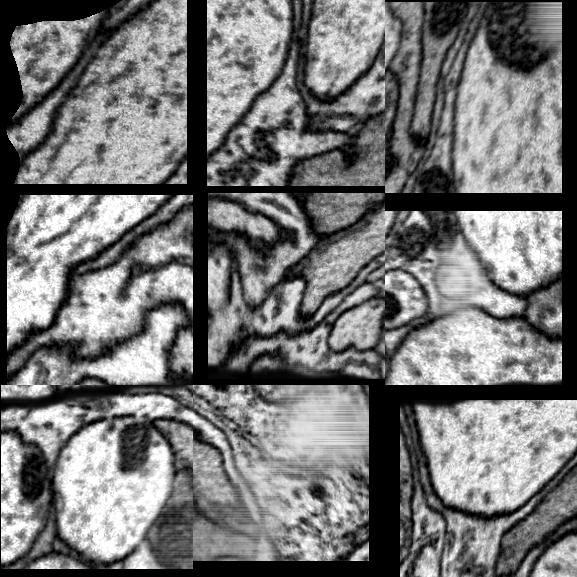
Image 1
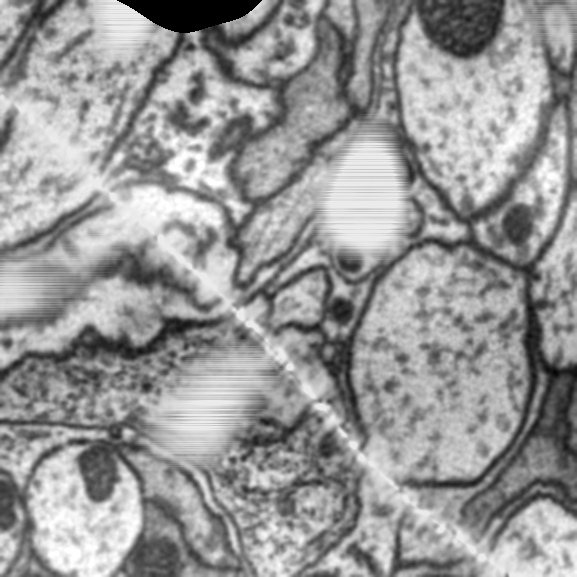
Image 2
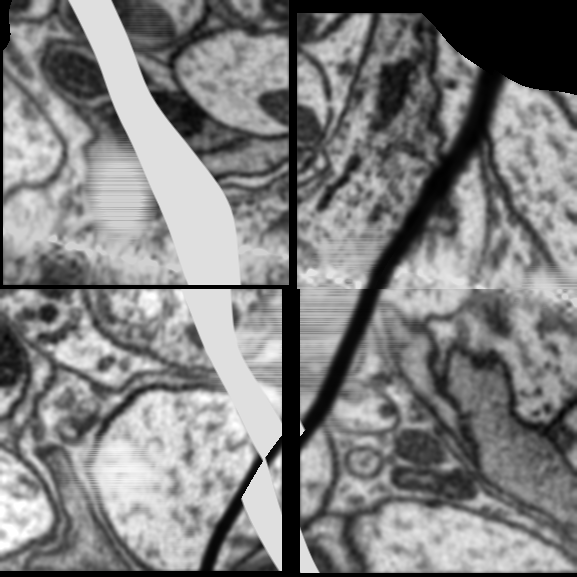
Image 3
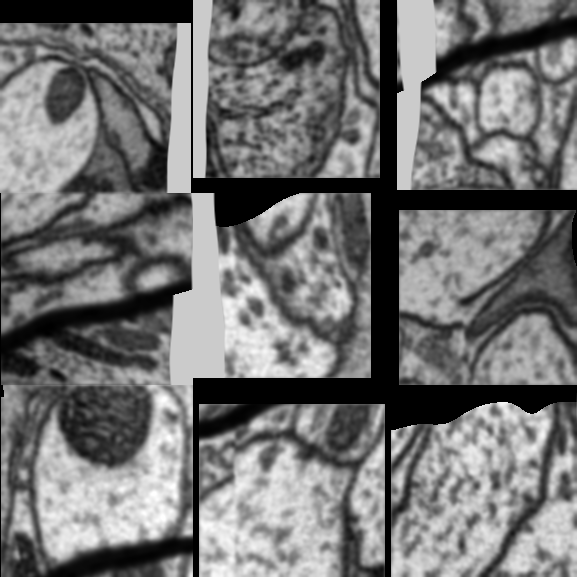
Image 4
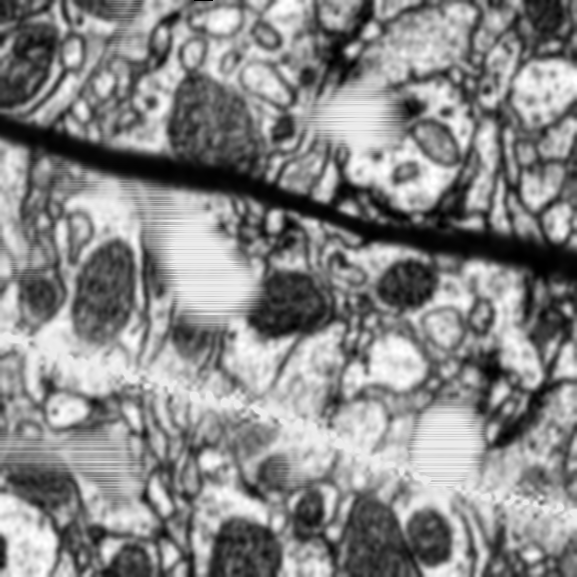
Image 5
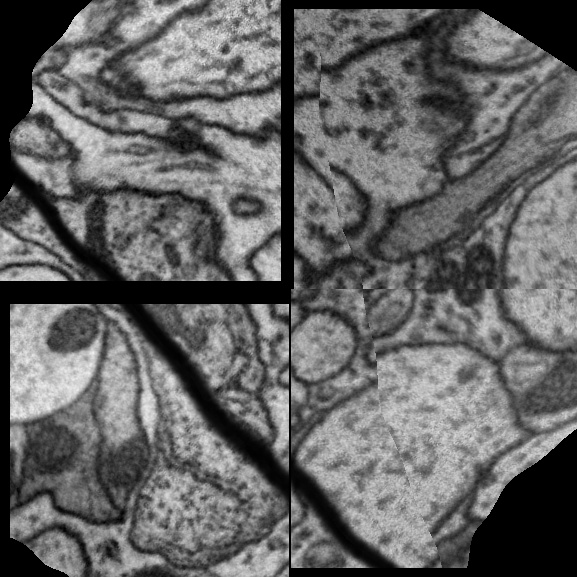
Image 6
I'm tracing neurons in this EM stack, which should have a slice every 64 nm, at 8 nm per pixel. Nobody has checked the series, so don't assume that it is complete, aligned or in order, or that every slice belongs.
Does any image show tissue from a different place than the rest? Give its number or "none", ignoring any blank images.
5

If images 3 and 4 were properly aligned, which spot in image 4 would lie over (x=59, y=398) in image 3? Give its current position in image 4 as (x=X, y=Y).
(x=420, y=378)

